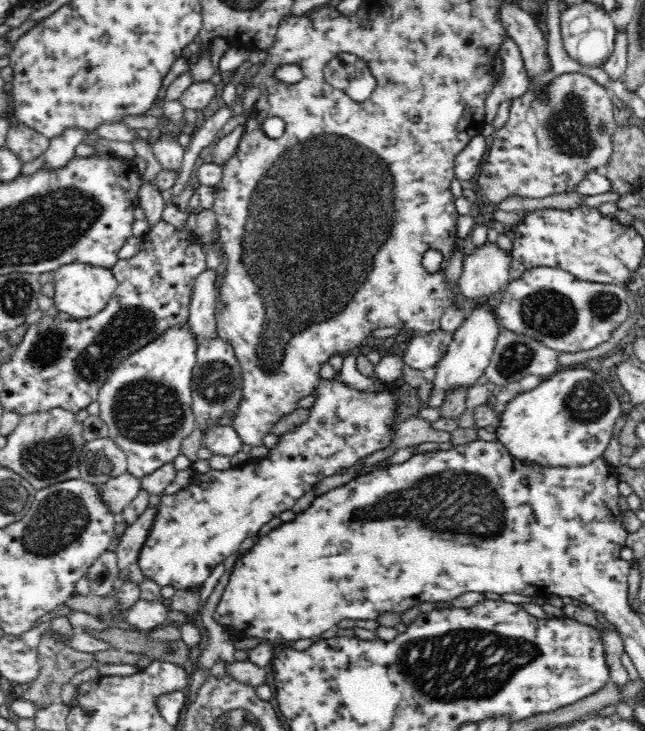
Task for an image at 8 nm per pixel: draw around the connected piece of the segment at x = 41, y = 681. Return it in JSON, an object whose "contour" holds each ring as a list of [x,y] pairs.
{"contour":[[[46,632],[44,636],[42,636],[42,640],[40,640],[38,656],[40,665],[42,666],[40,676],[38,676],[38,680],[36,680],[34,684],[30,684],[27,691],[20,695],[22,700],[27,700],[34,704],[37,711],[60,701],[62,688],[64,688],[64,686],[66,686],[74,676],[81,674],[84,670],[87,670],[98,662],[96,653],[72,650],[71,648],[56,642],[51,638],[50,633],[48,632]]]}

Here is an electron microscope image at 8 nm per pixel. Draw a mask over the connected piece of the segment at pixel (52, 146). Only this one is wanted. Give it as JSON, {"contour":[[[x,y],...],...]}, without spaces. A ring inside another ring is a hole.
{"contour":[[[70,128],[64,130],[58,138],[50,139],[48,150],[43,154],[44,162],[41,168],[54,172],[68,166],[68,162],[74,160],[76,147],[86,135],[87,132]]]}

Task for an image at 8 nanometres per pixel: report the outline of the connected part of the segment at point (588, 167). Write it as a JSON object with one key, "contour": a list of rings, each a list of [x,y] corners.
{"contour":[[[572,72],[555,76],[539,91],[528,89],[523,95],[511,99],[508,121],[495,132],[475,186],[482,189],[484,198],[495,205],[502,204],[506,198],[538,200],[576,191],[590,172],[607,166],[612,156],[612,132],[616,130],[616,122],[610,97],[608,88],[598,84],[591,75]]]}

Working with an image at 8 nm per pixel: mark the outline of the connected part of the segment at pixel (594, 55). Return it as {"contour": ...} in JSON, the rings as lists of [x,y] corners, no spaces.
{"contour":[[[582,2],[560,14],[561,38],[566,53],[574,63],[584,68],[600,68],[613,56],[615,50],[617,30],[608,12],[596,6]]]}

